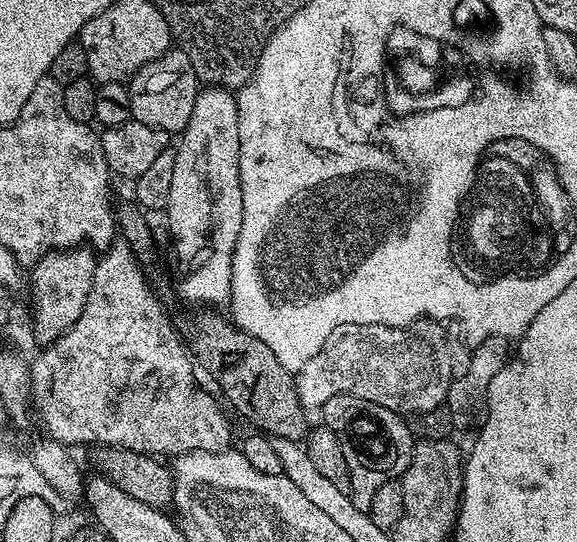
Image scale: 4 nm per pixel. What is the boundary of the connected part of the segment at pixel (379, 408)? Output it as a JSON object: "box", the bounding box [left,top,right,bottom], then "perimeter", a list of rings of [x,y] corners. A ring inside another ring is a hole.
{"box":[321,394,417,511],"perimeter":[[[352,394],[333,396],[333,400],[329,400],[321,408],[322,414],[322,425],[332,430],[337,436],[337,440],[341,440],[341,452],[345,452],[345,464],[349,468],[349,476],[351,477],[349,493],[353,504],[357,504],[357,508],[367,511],[369,504],[373,504],[373,495],[377,492],[377,488],[381,488],[381,484],[394,478],[402,479],[411,463],[411,453],[414,452],[417,441],[416,435],[411,435],[410,428],[403,423],[406,421],[400,415],[394,414],[389,408],[385,408],[381,404],[361,400]]]}

